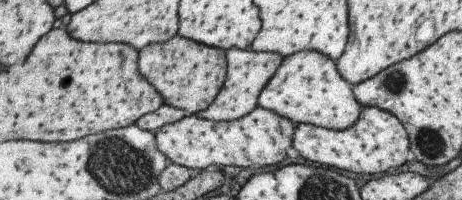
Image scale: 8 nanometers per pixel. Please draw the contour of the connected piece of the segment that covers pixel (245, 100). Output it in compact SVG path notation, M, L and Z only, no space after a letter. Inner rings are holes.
M231 48L225 51L225 59L227 60L227 71L223 85L210 106L194 114L200 118L209 121L231 121L248 114L257 106L257 97L260 91L275 73L283 56L270 52L254 52L250 48L244 50Z

